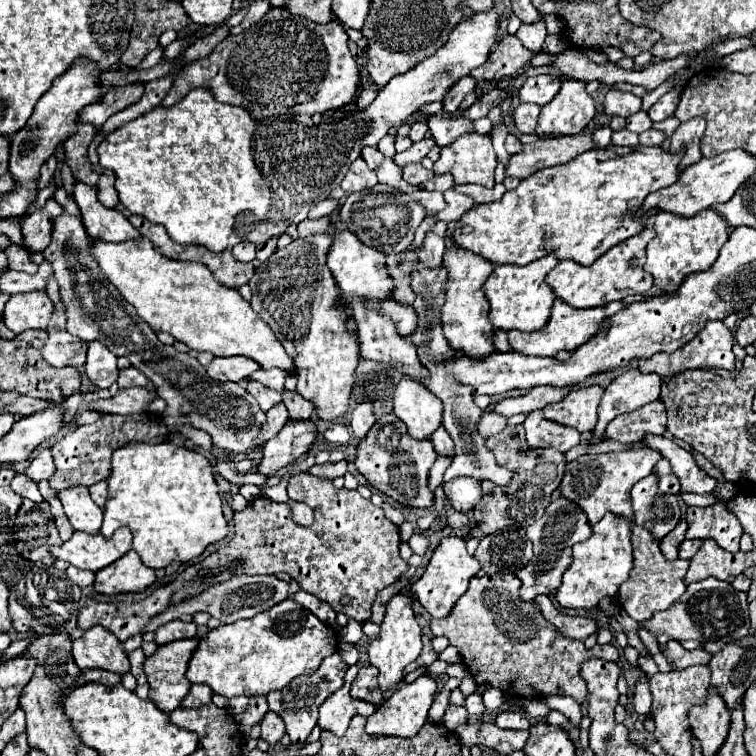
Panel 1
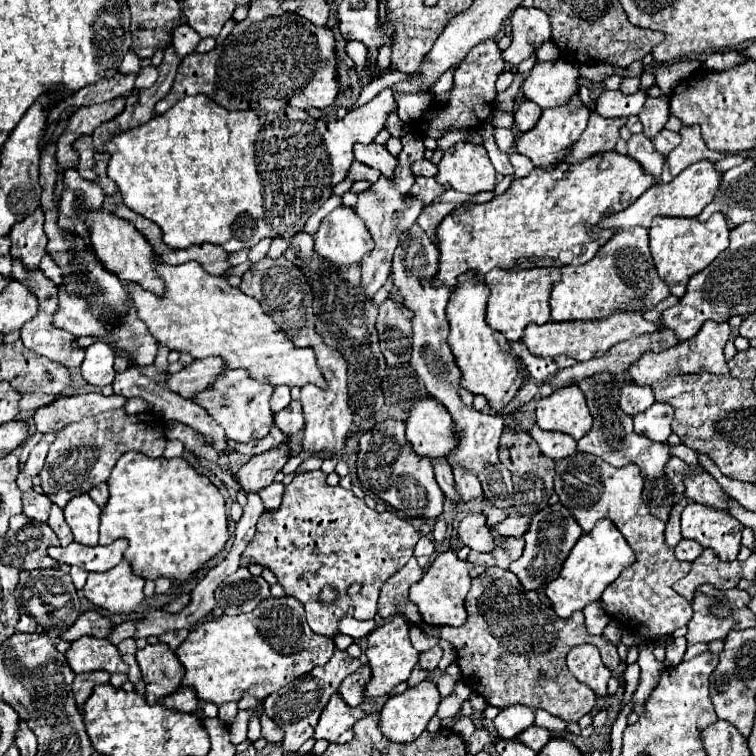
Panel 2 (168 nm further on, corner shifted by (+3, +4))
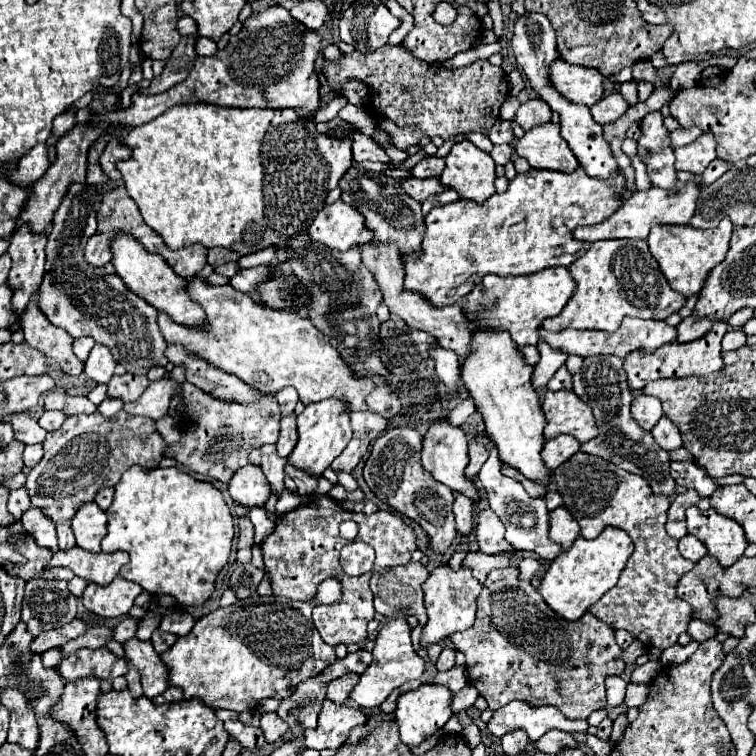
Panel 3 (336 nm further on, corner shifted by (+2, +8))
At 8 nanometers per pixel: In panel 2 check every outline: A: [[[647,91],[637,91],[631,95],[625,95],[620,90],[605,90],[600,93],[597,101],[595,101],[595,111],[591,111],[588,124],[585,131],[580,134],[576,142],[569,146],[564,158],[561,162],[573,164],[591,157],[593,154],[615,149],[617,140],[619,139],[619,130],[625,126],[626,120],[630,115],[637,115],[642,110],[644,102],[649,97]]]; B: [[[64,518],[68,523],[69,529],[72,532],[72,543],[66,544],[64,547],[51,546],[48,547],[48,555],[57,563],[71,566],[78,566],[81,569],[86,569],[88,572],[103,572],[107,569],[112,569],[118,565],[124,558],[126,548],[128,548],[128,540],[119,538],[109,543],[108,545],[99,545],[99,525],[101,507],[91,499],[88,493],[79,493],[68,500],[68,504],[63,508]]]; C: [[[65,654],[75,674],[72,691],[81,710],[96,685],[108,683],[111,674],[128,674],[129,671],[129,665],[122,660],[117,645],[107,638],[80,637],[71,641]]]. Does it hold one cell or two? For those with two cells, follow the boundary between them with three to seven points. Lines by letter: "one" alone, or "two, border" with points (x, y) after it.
A: two, border (595, 112), (606, 117), (626, 118)
B: two, border (72, 540), (89, 545), (98, 544)
C: two, border (111, 673), (107, 670), (98, 669), (75, 674)

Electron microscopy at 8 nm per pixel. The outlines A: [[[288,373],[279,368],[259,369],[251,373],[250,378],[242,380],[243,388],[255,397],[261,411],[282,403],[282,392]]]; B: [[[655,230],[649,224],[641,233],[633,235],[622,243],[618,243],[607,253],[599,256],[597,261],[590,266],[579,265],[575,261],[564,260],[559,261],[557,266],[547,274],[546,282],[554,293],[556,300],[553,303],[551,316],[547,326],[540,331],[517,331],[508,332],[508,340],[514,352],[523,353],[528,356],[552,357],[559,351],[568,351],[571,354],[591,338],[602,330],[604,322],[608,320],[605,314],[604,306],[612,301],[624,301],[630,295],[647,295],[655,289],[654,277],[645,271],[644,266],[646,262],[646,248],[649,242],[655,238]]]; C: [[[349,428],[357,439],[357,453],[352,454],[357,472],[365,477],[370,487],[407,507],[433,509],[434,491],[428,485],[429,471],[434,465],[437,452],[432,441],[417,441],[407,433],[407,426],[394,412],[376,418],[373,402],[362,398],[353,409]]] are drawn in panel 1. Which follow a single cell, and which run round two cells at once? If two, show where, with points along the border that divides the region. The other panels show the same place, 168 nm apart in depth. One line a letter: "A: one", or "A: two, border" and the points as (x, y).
A: two, border (249, 379), (258, 381), (264, 387), (281, 392)
B: two, border (556, 300), (560, 299), (576, 308), (603, 307)
C: two, border (376, 418), (364, 436), (357, 440)

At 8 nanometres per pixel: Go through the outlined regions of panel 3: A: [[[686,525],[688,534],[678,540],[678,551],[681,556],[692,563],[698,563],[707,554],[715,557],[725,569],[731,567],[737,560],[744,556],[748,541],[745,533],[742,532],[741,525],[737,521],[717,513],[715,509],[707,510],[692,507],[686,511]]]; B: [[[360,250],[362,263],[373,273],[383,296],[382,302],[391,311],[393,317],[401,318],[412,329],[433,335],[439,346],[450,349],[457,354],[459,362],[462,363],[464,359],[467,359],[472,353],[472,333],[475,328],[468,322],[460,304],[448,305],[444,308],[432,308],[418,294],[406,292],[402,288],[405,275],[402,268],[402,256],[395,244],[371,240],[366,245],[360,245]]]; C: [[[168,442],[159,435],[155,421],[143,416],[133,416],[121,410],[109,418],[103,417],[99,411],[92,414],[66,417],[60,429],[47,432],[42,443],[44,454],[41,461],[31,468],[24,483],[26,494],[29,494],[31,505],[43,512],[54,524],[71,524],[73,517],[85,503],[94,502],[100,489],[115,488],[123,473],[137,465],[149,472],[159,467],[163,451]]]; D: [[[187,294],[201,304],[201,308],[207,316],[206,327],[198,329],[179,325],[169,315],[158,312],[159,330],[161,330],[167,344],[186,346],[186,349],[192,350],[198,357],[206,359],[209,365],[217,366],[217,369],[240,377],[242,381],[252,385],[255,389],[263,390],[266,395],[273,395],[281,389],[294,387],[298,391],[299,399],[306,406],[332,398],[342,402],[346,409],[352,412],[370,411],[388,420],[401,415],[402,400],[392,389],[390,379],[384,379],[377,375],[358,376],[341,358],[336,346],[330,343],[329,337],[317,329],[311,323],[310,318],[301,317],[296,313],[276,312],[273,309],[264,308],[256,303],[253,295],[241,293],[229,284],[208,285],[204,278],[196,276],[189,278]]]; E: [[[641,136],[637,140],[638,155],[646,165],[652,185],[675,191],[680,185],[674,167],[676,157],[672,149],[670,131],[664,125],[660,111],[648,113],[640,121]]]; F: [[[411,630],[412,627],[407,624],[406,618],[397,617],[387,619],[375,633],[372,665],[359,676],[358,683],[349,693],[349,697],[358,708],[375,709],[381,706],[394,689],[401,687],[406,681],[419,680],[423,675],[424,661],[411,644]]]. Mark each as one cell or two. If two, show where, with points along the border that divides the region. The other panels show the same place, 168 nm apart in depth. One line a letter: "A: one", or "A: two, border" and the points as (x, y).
A: two, border (688, 534), (693, 534), (704, 545), (708, 553)
B: one
C: one
D: one
E: two, border (671, 148), (665, 147), (659, 151), (651, 152), (642, 158)
F: one

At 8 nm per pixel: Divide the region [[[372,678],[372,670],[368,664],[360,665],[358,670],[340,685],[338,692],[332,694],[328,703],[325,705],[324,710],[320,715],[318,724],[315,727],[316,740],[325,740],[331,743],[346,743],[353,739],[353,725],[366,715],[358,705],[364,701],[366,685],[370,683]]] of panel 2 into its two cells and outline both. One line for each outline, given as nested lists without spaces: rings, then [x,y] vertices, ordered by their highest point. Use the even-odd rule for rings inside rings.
[[[368,664],[360,665],[358,670],[340,685],[338,693],[348,705],[359,707],[360,703],[364,701],[366,685],[370,683],[372,678],[372,670]]]
[[[334,693],[322,710],[313,736],[329,744],[346,743],[353,739],[353,725],[365,715],[360,707],[348,705],[340,693]]]

